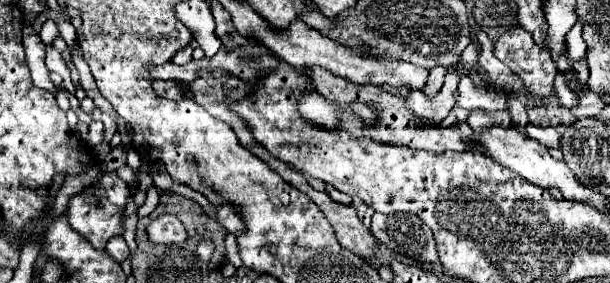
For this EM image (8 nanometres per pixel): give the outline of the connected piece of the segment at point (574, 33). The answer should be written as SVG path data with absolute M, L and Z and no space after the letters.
M577 21L577 23L573 25L573 29L567 33L567 49L569 49L569 57L571 57L571 61L573 61L573 67L575 67L577 73L579 73L579 81L587 81L587 79L589 79L589 67L587 67L587 63L583 63L587 45L585 45L585 41L581 39L581 25L583 25L583 23Z

